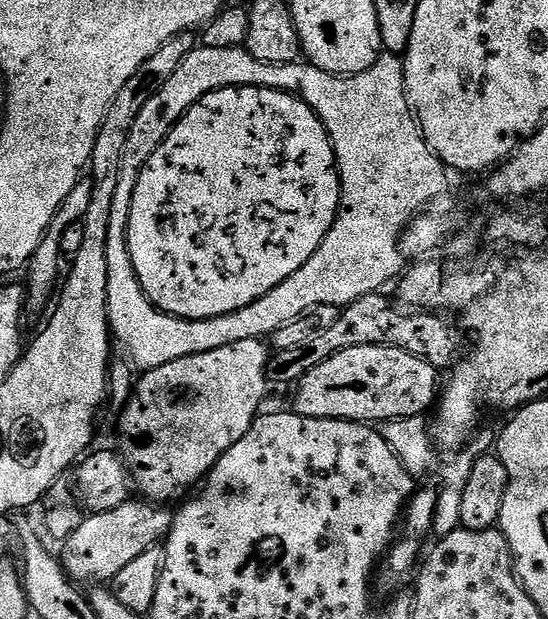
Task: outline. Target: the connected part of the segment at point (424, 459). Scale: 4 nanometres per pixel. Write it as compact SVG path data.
M408 416L406 420L387 420L380 425L381 437L395 450L395 454L401 460L401 465L415 478L421 478L428 472L434 472L437 480L441 483L439 487L439 507L433 519L434 537L440 538L451 534L455 529L461 527L461 515L463 514L463 490L467 490L467 478L471 478L473 464L478 456L484 456L494 447L494 433L478 431L468 441L467 449L456 453L454 460L440 460L438 445L435 443L435 436L429 433L428 419L425 416Z

